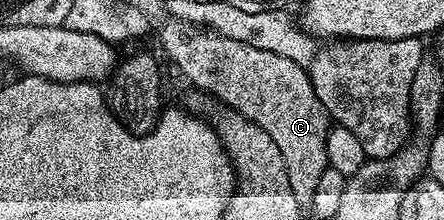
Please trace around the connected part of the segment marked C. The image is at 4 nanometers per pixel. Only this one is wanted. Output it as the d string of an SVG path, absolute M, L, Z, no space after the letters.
M171 17L168 20L159 31L159 43L163 46L164 53L175 62L176 69L192 83L190 86L194 90L204 91L226 110L235 111L241 117L256 123L261 129L265 129L265 133L269 133L269 137L273 137L273 145L281 149L281 157L285 160L289 186L299 198L300 204L310 204L317 189L317 181L321 181L321 173L325 173L328 168L326 147L329 116L313 89L310 74L305 70L304 64L294 63L289 57L281 57L253 45L245 45L245 41L233 41L233 37L217 35L209 29L181 19Z

